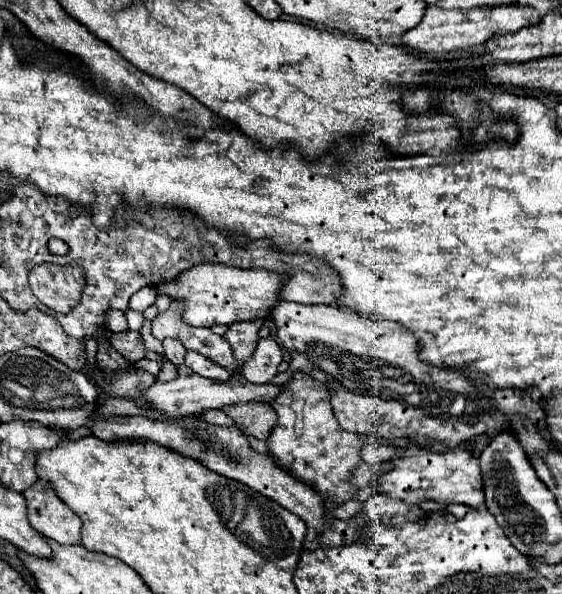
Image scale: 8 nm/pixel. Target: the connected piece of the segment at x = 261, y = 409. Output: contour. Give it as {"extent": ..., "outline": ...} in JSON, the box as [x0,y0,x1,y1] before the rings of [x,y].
{"extent":[226,403,278,441],"outline":[[[240,403],[226,409],[226,415],[230,415],[238,425],[244,429],[250,429],[254,425],[254,437],[268,441],[272,427],[278,421],[278,415],[268,403]]]}

